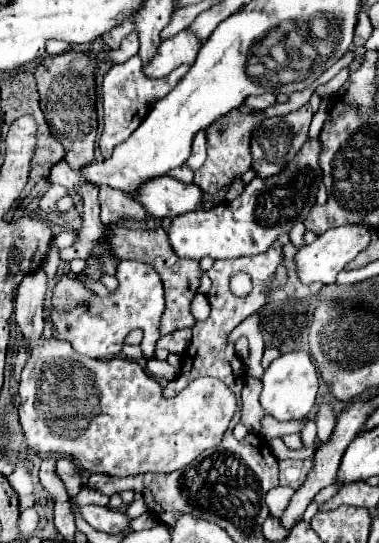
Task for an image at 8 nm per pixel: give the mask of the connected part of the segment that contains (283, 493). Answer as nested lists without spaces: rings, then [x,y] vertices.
[[[275,487],[275,489],[271,489],[269,493],[267,493],[267,507],[269,507],[269,513],[273,515],[273,517],[277,517],[277,519],[281,519],[283,517],[283,513],[285,513],[285,509],[287,509],[287,505],[289,505],[289,501],[291,501],[291,497],[293,497],[293,489],[291,487]]]

